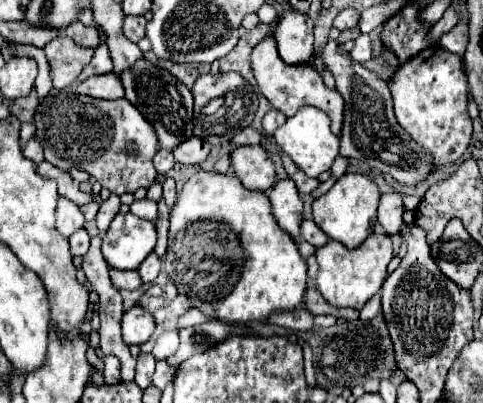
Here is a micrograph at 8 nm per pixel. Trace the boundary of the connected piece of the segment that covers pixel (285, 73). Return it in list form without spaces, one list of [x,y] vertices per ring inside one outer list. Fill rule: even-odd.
[[[267,36],[263,42],[259,42],[253,52],[251,52],[251,66],[253,66],[253,76],[257,80],[259,92],[271,102],[275,110],[281,110],[285,116],[293,116],[301,106],[315,106],[331,118],[331,132],[335,136],[341,134],[341,118],[343,118],[343,98],[337,94],[337,90],[329,90],[323,84],[323,78],[313,66],[289,66],[281,62],[277,54],[277,42],[275,38]]]

